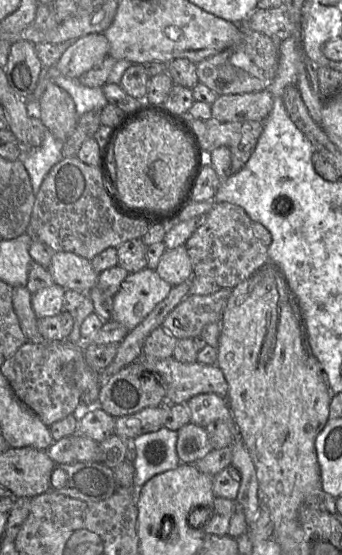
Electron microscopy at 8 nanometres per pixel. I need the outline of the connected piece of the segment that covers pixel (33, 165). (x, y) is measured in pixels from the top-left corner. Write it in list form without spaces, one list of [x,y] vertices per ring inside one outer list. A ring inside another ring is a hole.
[[[45,127],[44,140],[40,147],[25,151],[20,157],[24,164],[30,180],[34,194],[37,194],[40,186],[54,165],[63,159],[63,143],[57,140]]]

